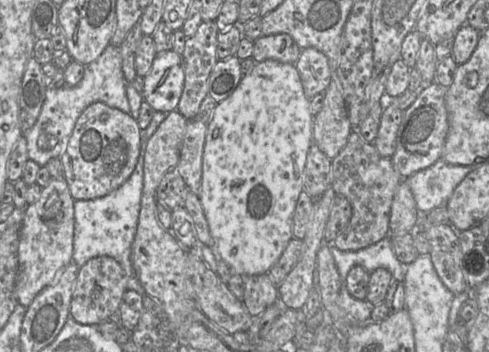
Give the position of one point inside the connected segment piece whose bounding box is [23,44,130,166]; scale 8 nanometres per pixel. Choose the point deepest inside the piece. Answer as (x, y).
(103, 81)

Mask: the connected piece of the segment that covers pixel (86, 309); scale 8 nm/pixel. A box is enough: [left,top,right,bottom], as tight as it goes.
[69,256,127,326]

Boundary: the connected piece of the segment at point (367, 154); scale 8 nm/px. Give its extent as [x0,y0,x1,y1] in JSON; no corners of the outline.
[332,131,402,251]

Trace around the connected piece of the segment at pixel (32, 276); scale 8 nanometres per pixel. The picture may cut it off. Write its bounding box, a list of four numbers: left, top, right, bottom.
[15,179,74,307]

